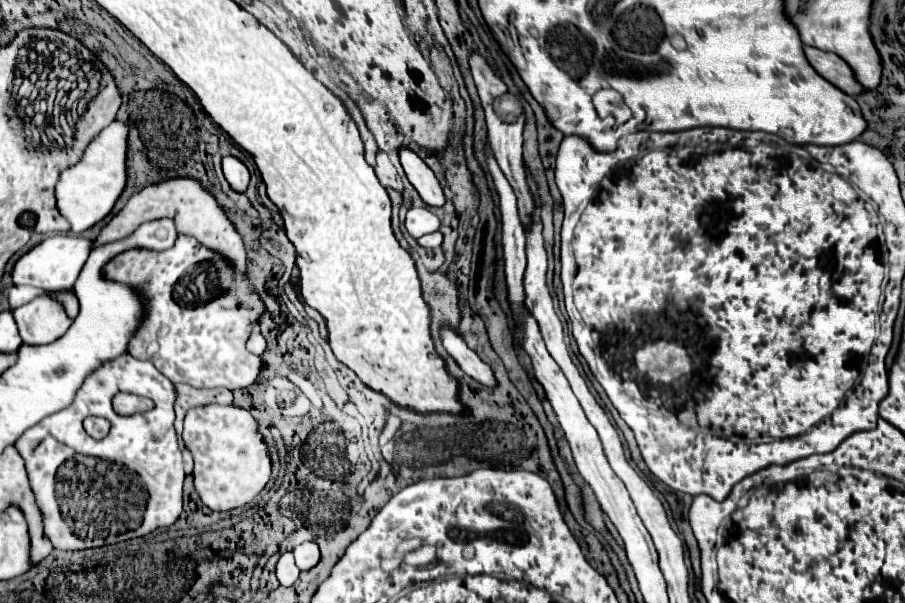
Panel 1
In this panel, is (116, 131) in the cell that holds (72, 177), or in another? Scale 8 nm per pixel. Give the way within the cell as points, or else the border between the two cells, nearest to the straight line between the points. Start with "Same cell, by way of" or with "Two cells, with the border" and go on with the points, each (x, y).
Same cell, by way of (97, 160)

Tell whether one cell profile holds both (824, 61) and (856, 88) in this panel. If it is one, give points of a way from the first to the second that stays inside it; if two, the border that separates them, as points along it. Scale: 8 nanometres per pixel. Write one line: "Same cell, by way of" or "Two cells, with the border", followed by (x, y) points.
Same cell, by way of (838, 75)

